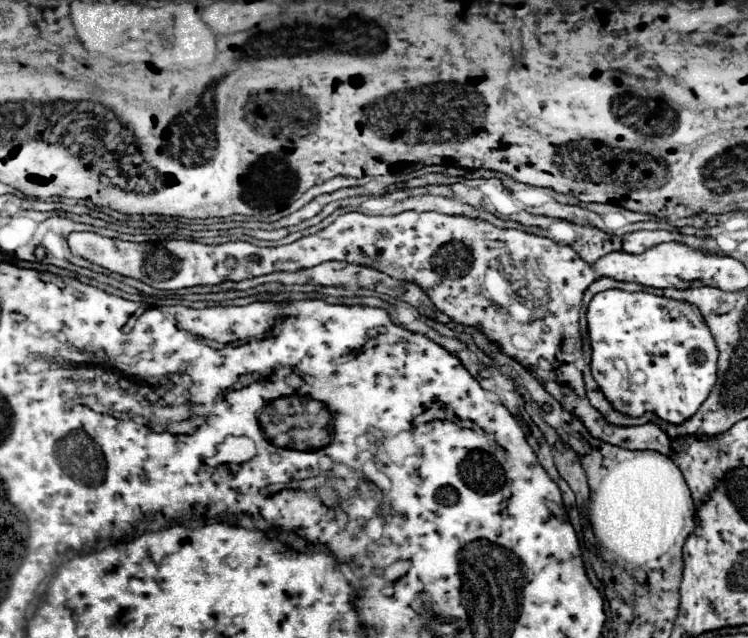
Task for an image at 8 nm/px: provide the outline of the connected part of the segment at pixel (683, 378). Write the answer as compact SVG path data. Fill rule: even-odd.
M609 289L603 293L597 293L593 301L589 303L587 311L587 329L591 339L591 373L597 381L599 389L611 403L611 407L623 415L629 417L641 417L645 413L655 413L661 421L669 425L681 425L707 399L711 393L715 381L717 381L717 347L709 333L709 327L705 325L701 313L697 307L675 301L669 297L659 297L651 293L627 293L619 289ZM615 359L623 359L627 365L627 373L621 373L615 367ZM641 369L647 375L645 385L633 385L629 381L629 375L633 371Z

